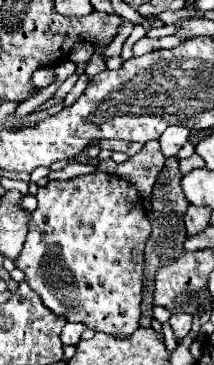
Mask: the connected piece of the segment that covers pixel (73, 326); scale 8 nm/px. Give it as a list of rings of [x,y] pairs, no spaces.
[[[68,323],[64,329],[62,329],[62,335],[60,339],[64,341],[64,345],[76,345],[80,341],[80,335],[84,333],[86,325],[80,325],[80,323]]]

